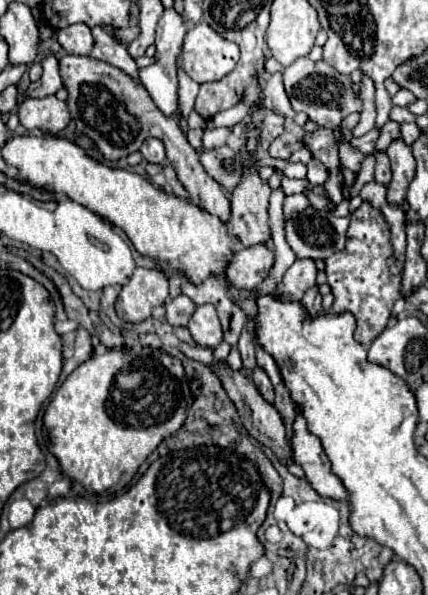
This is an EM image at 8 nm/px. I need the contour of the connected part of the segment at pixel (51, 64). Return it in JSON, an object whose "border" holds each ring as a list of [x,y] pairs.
{"border":[[[45,55],[45,59],[41,61],[43,67],[43,77],[37,83],[29,85],[29,97],[49,97],[55,95],[63,83],[59,77],[59,57],[57,55]]]}

